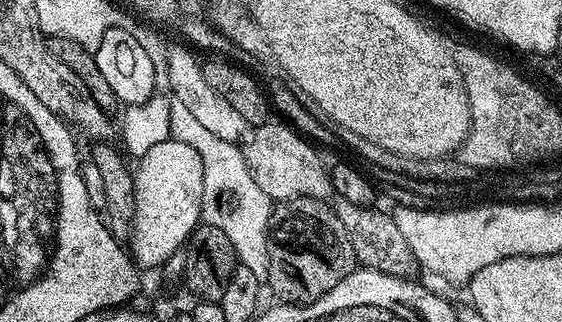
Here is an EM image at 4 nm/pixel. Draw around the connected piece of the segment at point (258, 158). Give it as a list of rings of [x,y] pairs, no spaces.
[[[268,121],[256,126],[255,136],[251,140],[248,138],[242,144],[241,150],[253,181],[257,181],[257,186],[272,201],[296,199],[297,197],[330,200],[333,192],[328,164],[323,164],[322,157],[313,149],[315,147],[295,127],[283,121],[278,122]]]

